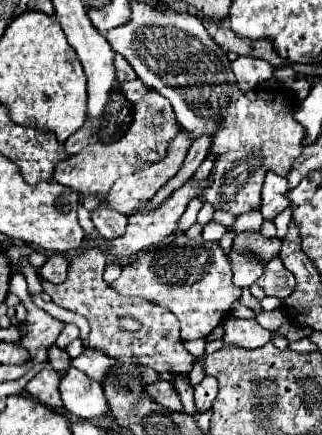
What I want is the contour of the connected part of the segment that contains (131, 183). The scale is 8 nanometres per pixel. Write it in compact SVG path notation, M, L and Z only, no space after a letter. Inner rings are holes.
M180 129L178 135L170 141L168 151L166 151L166 157L160 159L156 165L150 165L150 167L146 167L146 169L136 171L134 175L120 177L120 179L112 185L112 189L108 191L108 197L106 197L108 201L106 201L106 203L108 203L114 211L120 211L122 215L130 215L130 213L134 213L138 207L146 205L146 203L156 195L156 191L158 191L162 185L166 185L166 183L180 171L180 167L182 167L182 163L184 163L184 157L186 157L186 151L188 151L188 147L192 145L192 141L194 141L194 137L192 137L188 131Z

